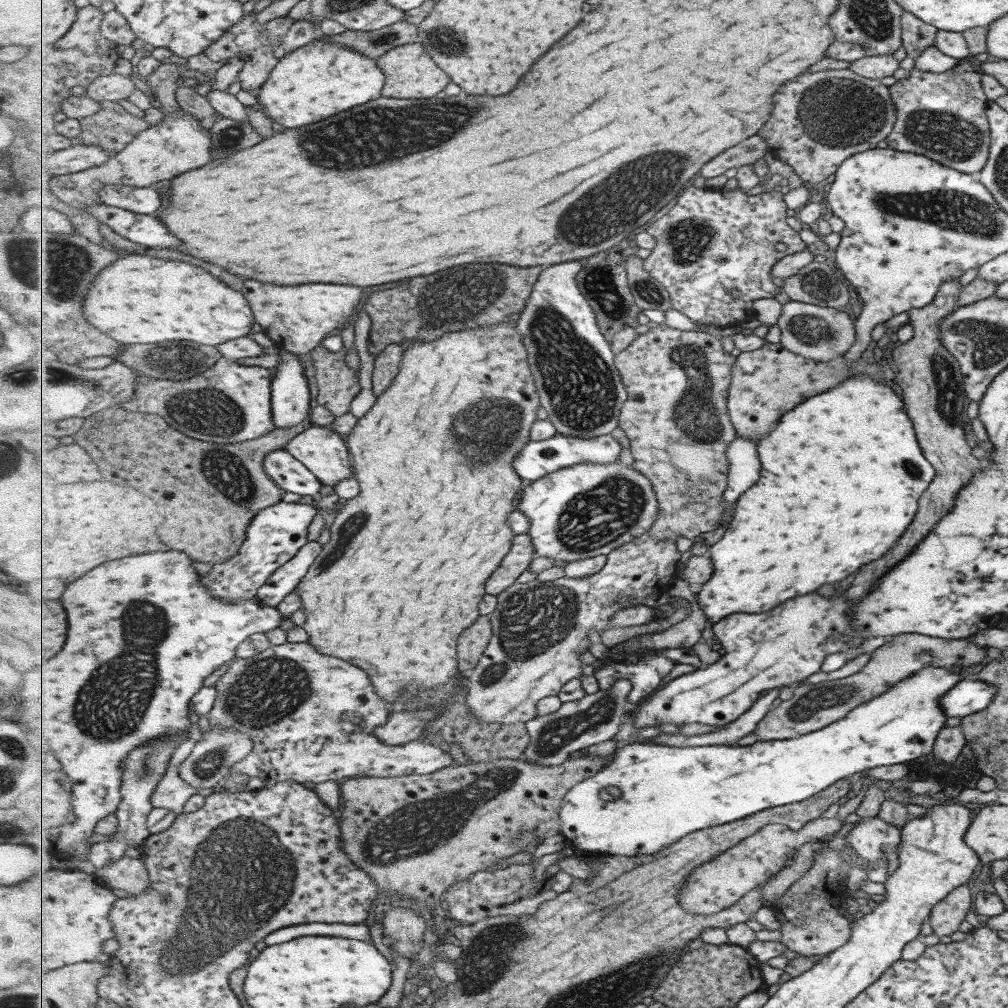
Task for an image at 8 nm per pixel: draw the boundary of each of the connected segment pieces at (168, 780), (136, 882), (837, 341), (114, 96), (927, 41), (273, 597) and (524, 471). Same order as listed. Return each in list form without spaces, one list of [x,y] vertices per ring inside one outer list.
[[[189,707],[189,732],[191,732],[191,740],[187,740],[185,744],[181,744],[173,758],[171,764],[167,768],[167,774],[161,778],[159,786],[153,792],[152,803],[154,808],[165,808],[177,812],[178,815],[183,813],[183,808],[187,804],[189,798],[196,798],[200,793],[198,789],[191,786],[186,780],[179,776],[180,764],[192,753],[195,743],[198,742],[202,736],[198,729],[197,721],[199,715]]]
[[[125,855],[121,859],[99,868],[97,876],[101,876],[111,888],[125,890],[129,896],[141,895],[141,893],[147,892],[149,885],[151,885],[145,858],[141,856],[130,858]]]
[[[790,300],[784,304],[777,326],[781,331],[780,342],[783,346],[815,361],[827,361],[843,355],[855,341],[851,318],[845,312],[831,307]]]
[[[113,72],[96,78],[84,92],[89,97],[99,101],[118,101],[121,98],[129,98],[137,87],[128,76]]]
[[[902,11],[900,16],[900,45],[905,49],[905,56],[913,60],[921,51],[934,44],[937,29],[919,20],[915,15]]]
[[[308,541],[295,558],[292,558],[285,565],[279,567],[273,577],[259,589],[259,601],[273,607],[292,593],[297,584],[307,576],[309,568],[313,566],[316,558],[324,550],[324,545],[319,542]]]
[[[557,432],[549,440],[541,440],[539,442],[531,440],[529,444],[526,444],[522,452],[515,457],[514,468],[521,476],[521,479],[529,480],[532,483],[557,472],[557,470],[567,469],[579,463],[615,462],[618,460],[619,454],[621,454],[621,448],[623,446],[611,435],[599,438],[573,438],[569,434]]]

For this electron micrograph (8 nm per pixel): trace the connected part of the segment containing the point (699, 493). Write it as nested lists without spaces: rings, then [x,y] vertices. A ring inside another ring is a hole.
[[[663,323],[652,325],[647,333],[616,354],[615,362],[630,391],[619,426],[630,440],[629,449],[634,457],[631,466],[651,479],[659,499],[659,516],[649,535],[675,542],[677,536],[699,541],[701,534],[723,524],[727,509],[726,490],[730,478],[727,450],[738,436],[728,410],[735,358],[731,352],[725,352],[721,339],[716,336],[698,331],[681,332]]]

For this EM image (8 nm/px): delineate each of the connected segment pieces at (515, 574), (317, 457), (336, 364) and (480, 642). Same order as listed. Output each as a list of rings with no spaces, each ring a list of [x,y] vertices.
[[[516,535],[511,546],[511,552],[507,554],[502,565],[493,573],[490,580],[487,581],[487,594],[496,597],[508,588],[511,588],[517,582],[517,578],[529,569],[533,559],[537,556],[535,545],[531,535]]]
[[[311,427],[285,446],[319,478],[321,484],[336,487],[341,480],[354,478],[350,447],[338,431]]]
[[[321,344],[311,352],[318,386],[316,402],[335,416],[347,414],[352,402],[362,391],[360,370],[353,370],[347,362],[345,350],[331,352]]]
[[[480,616],[459,638],[459,666],[463,674],[469,674],[479,664],[493,636],[489,616]]]

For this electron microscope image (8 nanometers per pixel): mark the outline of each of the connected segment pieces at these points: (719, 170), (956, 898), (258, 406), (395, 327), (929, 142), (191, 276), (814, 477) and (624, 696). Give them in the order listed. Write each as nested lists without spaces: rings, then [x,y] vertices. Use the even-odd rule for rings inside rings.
[[[759,134],[753,135],[725,153],[719,154],[713,161],[708,162],[701,175],[706,179],[721,176],[729,168],[738,169],[761,160],[767,151],[769,151],[769,143],[765,141],[765,137],[761,137]]]
[[[967,884],[957,886],[931,908],[928,923],[932,933],[938,937],[953,934],[963,922],[965,914],[972,908]]]
[[[222,356],[205,372],[183,380],[163,380],[141,374],[137,396],[120,406],[129,411],[158,414],[174,429],[201,441],[239,444],[273,432],[273,376],[268,368],[246,366]]]
[[[469,264],[469,266],[459,266],[459,268],[447,268],[443,272],[437,272],[433,276],[419,276],[413,278],[401,286],[383,286],[379,292],[371,292],[367,296],[363,308],[375,317],[375,324],[371,330],[371,344],[369,351],[377,360],[377,356],[391,344],[413,344],[416,340],[426,340],[432,342],[447,332],[462,332],[463,330],[473,330],[477,326],[486,328],[501,322],[509,314],[521,313],[533,292],[534,284],[539,280],[539,276],[544,272],[544,268],[535,266],[531,268],[519,266],[505,266],[505,264]]]
[[[968,57],[955,61],[945,72],[923,72],[912,67],[908,78],[901,78],[888,87],[889,96],[895,107],[895,122],[891,132],[884,138],[887,148],[899,152],[912,152],[930,158],[947,168],[965,174],[979,172],[989,156],[989,127],[985,109],[989,101],[981,89],[981,67]]]
[[[139,254],[121,258],[111,264],[111,268],[103,270],[89,292],[83,316],[104,334],[123,344],[189,340],[219,346],[247,337],[256,322],[245,294],[229,288],[207,270],[179,260]]]
[[[863,374],[853,376],[847,382],[841,382],[835,390],[831,390],[827,394],[823,392],[815,398],[809,398],[807,402],[799,404],[795,410],[784,414],[783,422],[778,422],[777,428],[774,427],[771,436],[766,436],[761,440],[758,452],[759,458],[763,462],[761,480],[749,492],[745,492],[741,496],[737,514],[734,513],[734,518],[730,521],[724,535],[710,546],[708,554],[715,564],[715,572],[705,585],[698,587],[698,604],[705,612],[707,620],[711,622],[711,626],[735,612],[747,612],[747,614],[769,612],[787,600],[793,600],[793,598],[805,596],[805,594],[813,594],[823,584],[837,584],[837,582],[841,582],[841,578],[845,580],[849,574],[855,574],[859,566],[865,566],[865,564],[877,560],[879,556],[883,556],[893,546],[893,542],[903,534],[903,530],[911,524],[911,518],[915,516],[915,510],[917,510],[917,500],[923,494],[923,490],[929,486],[931,478],[935,476],[933,468],[929,466],[927,460],[923,460],[923,456],[919,452],[909,418],[905,416],[905,412],[901,408],[897,408],[897,396],[893,394],[893,390],[869,380]]]
[[[627,678],[618,680],[611,690],[586,694],[582,700],[565,703],[557,713],[538,716],[526,722],[531,743],[525,750],[523,759],[539,766],[559,766],[579,750],[612,740],[619,732],[627,713],[634,708],[634,704],[630,702],[632,691],[633,684]]]

